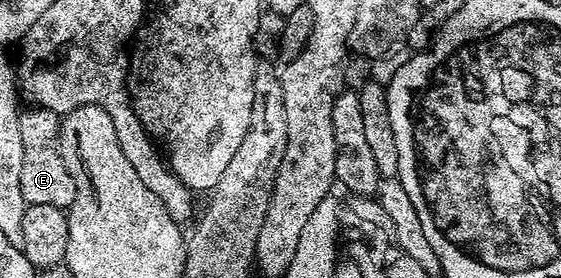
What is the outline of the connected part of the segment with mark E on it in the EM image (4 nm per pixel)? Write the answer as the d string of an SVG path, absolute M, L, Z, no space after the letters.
M41 107L23 108L19 115L24 161L21 164L20 188L27 205L51 205L69 210L76 199L76 183L64 167L58 146L59 114Z

